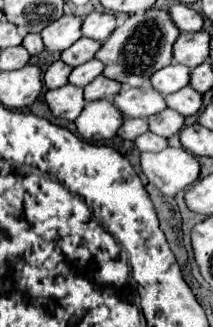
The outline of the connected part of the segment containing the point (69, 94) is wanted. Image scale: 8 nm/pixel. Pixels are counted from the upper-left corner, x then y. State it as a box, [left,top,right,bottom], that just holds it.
[44,85,84,121]

